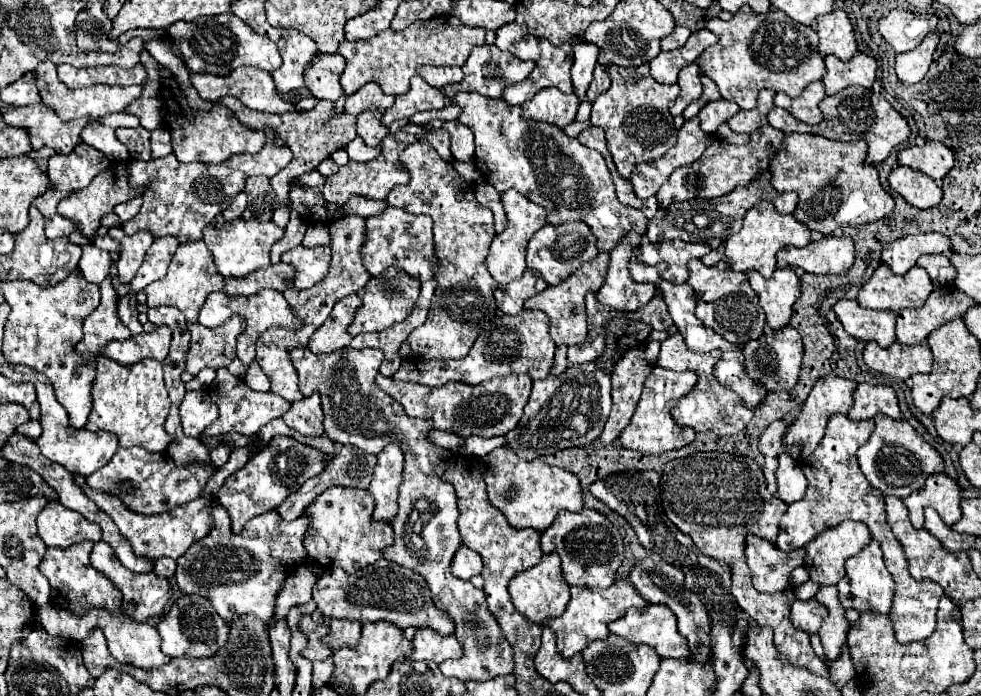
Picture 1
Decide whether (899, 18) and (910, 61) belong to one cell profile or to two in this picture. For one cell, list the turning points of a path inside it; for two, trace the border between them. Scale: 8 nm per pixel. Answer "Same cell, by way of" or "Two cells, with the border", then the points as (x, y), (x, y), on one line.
Two cells, with the border (898, 54), (916, 49), (928, 33), (935, 32)

